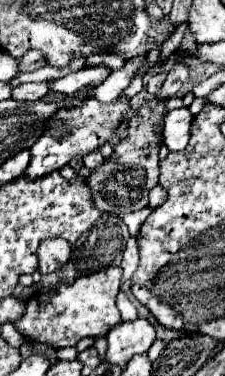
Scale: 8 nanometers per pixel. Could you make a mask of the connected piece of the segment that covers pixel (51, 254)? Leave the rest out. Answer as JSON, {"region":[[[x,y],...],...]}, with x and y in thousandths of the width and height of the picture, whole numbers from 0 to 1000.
{"region":[[[209,636],[173,657],[173,721],[182,731],[218,731],[271,715],[316,678],[316,652],[289,636]]]}

